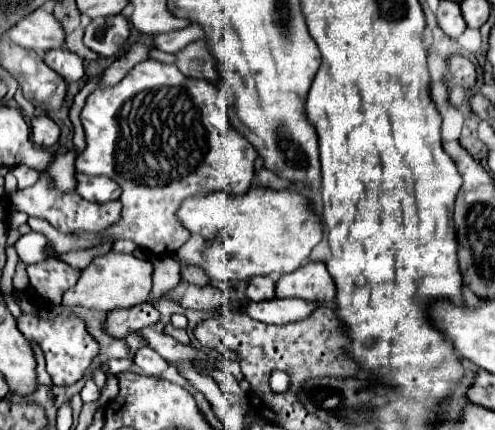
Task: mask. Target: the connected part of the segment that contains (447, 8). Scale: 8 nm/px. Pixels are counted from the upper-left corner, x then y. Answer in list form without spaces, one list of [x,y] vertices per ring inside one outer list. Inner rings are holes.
[[[439,1],[437,23],[453,39],[457,39],[467,29],[467,23],[465,23],[465,19],[461,15],[459,3],[455,3],[455,1]]]

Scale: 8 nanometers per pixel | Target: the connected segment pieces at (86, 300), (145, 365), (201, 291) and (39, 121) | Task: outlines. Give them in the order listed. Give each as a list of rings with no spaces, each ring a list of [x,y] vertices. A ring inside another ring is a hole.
[[[109,251],[103,257],[95,257],[87,269],[83,269],[81,279],[75,287],[67,289],[63,295],[63,303],[77,307],[85,305],[89,309],[99,311],[113,311],[113,309],[131,309],[139,303],[145,303],[149,299],[151,291],[151,275],[153,275],[153,263],[147,259],[139,259],[127,253]]]
[[[141,347],[135,355],[135,361],[143,369],[143,373],[155,375],[155,377],[161,377],[167,369],[167,361],[157,351],[153,351],[151,347]]]
[[[181,281],[169,293],[169,299],[177,301],[189,309],[219,309],[221,305],[227,303],[227,297],[219,289],[215,289],[213,285],[197,287],[197,285],[191,285],[187,281]]]
[[[37,115],[31,121],[31,135],[33,141],[41,147],[53,147],[61,135],[59,125],[49,115]]]

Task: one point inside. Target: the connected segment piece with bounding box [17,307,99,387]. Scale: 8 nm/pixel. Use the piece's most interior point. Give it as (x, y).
(68, 347)

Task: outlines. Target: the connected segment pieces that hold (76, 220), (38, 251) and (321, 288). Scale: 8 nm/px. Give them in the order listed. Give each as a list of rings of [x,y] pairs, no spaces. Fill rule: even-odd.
[[[49,173],[41,175],[41,179],[27,187],[27,189],[21,189],[17,191],[13,197],[11,197],[11,203],[13,203],[13,211],[25,211],[29,217],[39,217],[39,219],[45,219],[49,221],[57,231],[61,233],[67,233],[67,235],[73,235],[77,231],[103,231],[107,229],[111,223],[117,223],[119,221],[119,215],[121,215],[121,201],[111,201],[111,203],[91,203],[87,199],[83,199],[79,193],[75,191],[59,191],[55,187],[55,181],[51,179]]]
[[[27,233],[21,235],[19,241],[15,243],[17,247],[17,255],[21,261],[25,261],[25,265],[31,263],[39,263],[43,259],[47,259],[47,237],[41,233]]]
[[[309,261],[297,271],[283,275],[275,287],[279,299],[299,297],[315,303],[331,303],[335,299],[335,281],[325,263]]]

